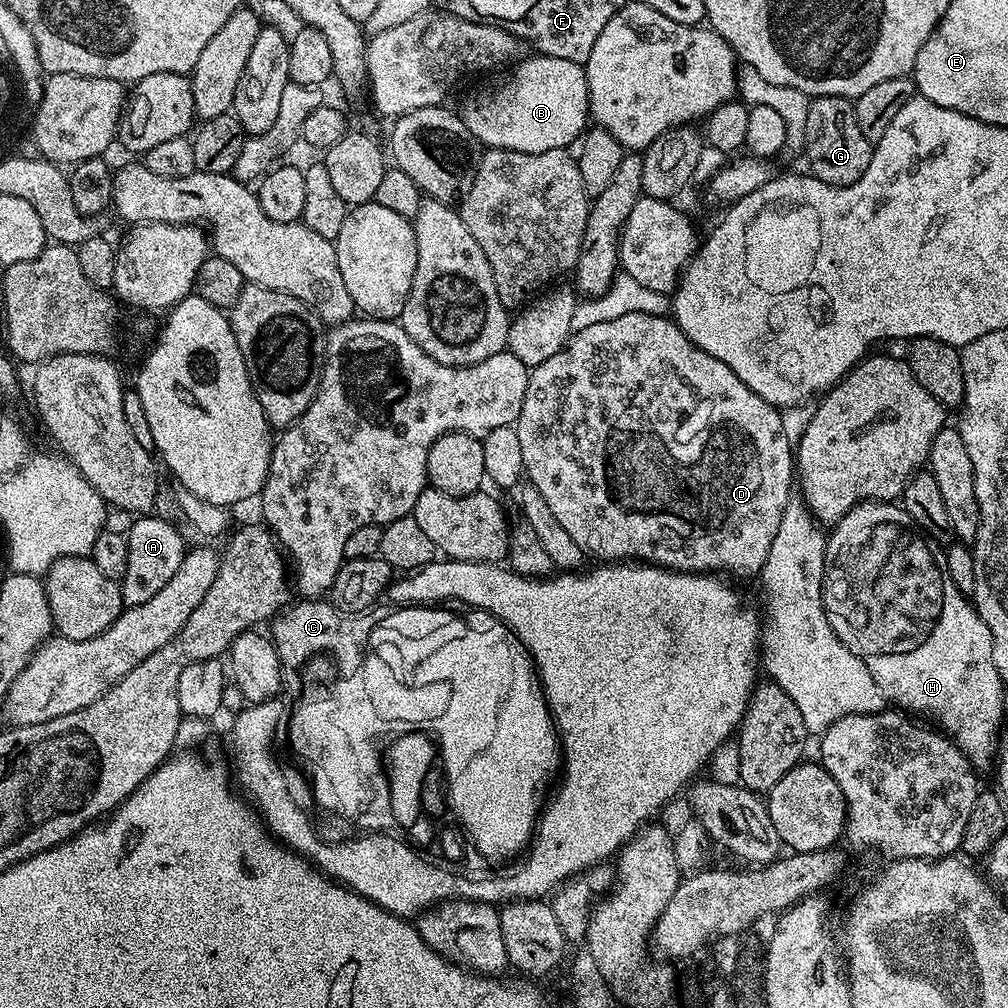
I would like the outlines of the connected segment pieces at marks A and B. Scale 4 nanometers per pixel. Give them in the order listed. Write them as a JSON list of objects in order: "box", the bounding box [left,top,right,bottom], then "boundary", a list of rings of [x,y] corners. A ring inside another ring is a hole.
[{"box":[119,514,186,608],"boundary":[[[144,514],[126,528],[128,537],[128,553],[126,554],[126,574],[119,580],[120,593],[127,607],[133,608],[147,602],[174,578],[178,566],[182,566],[186,543],[184,536],[168,520],[157,514]]]},{"box":[460,54,590,153],"boundary":[[[543,54],[533,57],[521,59],[506,76],[480,87],[460,110],[467,129],[483,147],[510,149],[518,153],[545,153],[546,150],[567,149],[583,135],[590,120],[589,86],[583,65]]]}]

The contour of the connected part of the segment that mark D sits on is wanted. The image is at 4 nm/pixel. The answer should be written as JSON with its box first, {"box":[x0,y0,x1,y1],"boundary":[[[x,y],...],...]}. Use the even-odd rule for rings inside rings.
{"box":[518,313,794,577],"boundary":[[[646,313],[624,314],[620,318],[613,318],[608,322],[599,322],[594,326],[587,327],[581,333],[573,335],[566,346],[568,347],[568,360],[584,360],[584,372],[580,372],[580,384],[576,384],[576,368],[572,368],[572,364],[568,364],[568,372],[572,372],[572,376],[568,376],[568,404],[560,404],[560,416],[548,416],[548,436],[518,436],[518,443],[522,446],[525,477],[542,493],[542,498],[546,498],[550,511],[554,513],[554,518],[558,518],[558,522],[562,522],[562,530],[566,530],[566,534],[570,534],[570,538],[574,538],[574,542],[578,542],[578,546],[589,557],[597,556],[595,559],[600,562],[640,561],[655,564],[657,568],[671,568],[673,572],[702,572],[705,574],[711,573],[713,570],[720,570],[716,568],[729,568],[736,576],[759,577],[764,571],[766,554],[770,554],[774,534],[778,534],[778,525],[782,522],[782,510],[786,510],[786,502],[793,495],[794,444],[793,441],[786,438],[786,430],[782,430],[781,409],[766,402],[758,394],[754,394],[754,390],[750,390],[750,386],[746,386],[746,382],[742,382],[742,378],[738,378],[738,374],[734,374],[734,370],[730,370],[730,366],[726,362],[718,362],[718,358],[706,354],[706,350],[694,346],[694,342],[690,342],[690,338],[686,338],[686,334],[682,334],[675,319],[668,316],[655,316]]]}

